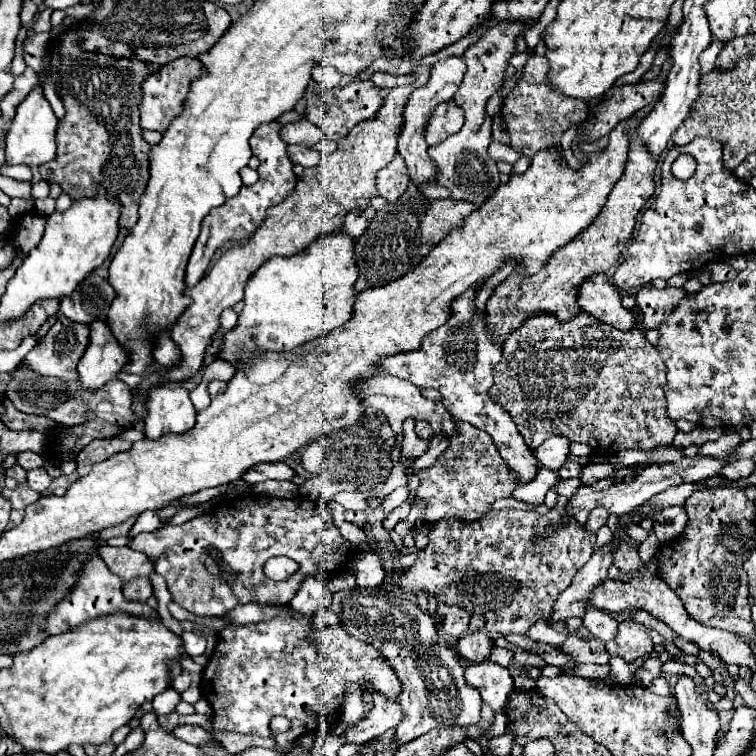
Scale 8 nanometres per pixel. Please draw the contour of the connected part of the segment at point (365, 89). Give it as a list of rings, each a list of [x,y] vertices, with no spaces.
[[[366,80],[366,82],[350,82],[350,84],[346,84],[346,86],[336,86],[336,88],[332,88],[332,90],[326,90],[326,92],[322,92],[322,94],[318,94],[318,96],[308,98],[304,116],[306,116],[306,120],[310,120],[310,122],[314,122],[316,126],[320,126],[320,128],[324,130],[324,134],[326,134],[328,140],[338,142],[338,140],[344,138],[358,122],[368,120],[368,118],[374,118],[376,112],[378,112],[378,108],[382,106],[386,94],[388,94],[388,90],[374,86],[370,80]]]

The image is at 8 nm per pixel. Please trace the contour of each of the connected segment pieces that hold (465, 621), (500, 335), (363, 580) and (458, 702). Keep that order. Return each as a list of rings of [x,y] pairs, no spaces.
[[[438,604],[440,610],[440,626],[438,626],[438,636],[440,636],[440,644],[446,644],[444,638],[452,636],[452,638],[460,638],[470,624],[470,614],[460,608],[460,606],[448,606],[448,604]]]
[[[630,138],[630,150],[628,150],[628,164],[624,170],[624,176],[614,184],[608,202],[596,216],[596,220],[588,226],[588,230],[582,230],[568,246],[562,246],[548,258],[548,262],[536,272],[528,276],[520,276],[518,270],[514,270],[501,284],[499,284],[486,304],[486,322],[488,332],[496,342],[504,342],[506,336],[516,330],[528,316],[538,314],[540,310],[554,312],[558,318],[574,318],[578,310],[578,288],[580,284],[592,276],[594,272],[606,272],[610,270],[620,250],[630,242],[632,230],[636,224],[636,214],[646,204],[646,200],[654,194],[654,170],[656,170],[658,158],[652,158],[648,148],[644,148],[644,142],[640,138]]]
[[[362,552],[352,562],[352,572],[354,572],[360,588],[378,588],[386,578],[384,564],[382,564],[380,556],[374,552]]]
[[[388,586],[386,590],[336,592],[330,608],[350,636],[376,646],[376,650],[392,664],[396,676],[404,684],[400,694],[404,720],[396,728],[396,736],[402,744],[412,742],[440,724],[466,728],[480,720],[482,698],[478,690],[466,684],[464,668],[460,666],[456,654],[438,644],[434,618],[418,608],[412,594],[394,586]]]

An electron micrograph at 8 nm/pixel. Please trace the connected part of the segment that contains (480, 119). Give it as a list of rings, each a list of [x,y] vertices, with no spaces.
[[[498,22],[494,26],[488,26],[488,30],[478,38],[478,42],[474,42],[464,54],[468,72],[454,98],[456,106],[460,106],[464,110],[464,126],[460,132],[448,136],[444,142],[428,148],[430,158],[440,168],[436,182],[440,186],[446,186],[454,200],[482,204],[500,186],[500,172],[496,168],[496,162],[488,156],[488,146],[492,142],[492,130],[490,130],[492,116],[486,114],[486,104],[496,94],[500,84],[504,82],[504,74],[510,64],[510,56],[516,54],[518,36],[522,36],[524,28],[528,28],[532,24],[534,22],[508,22],[508,24]]]

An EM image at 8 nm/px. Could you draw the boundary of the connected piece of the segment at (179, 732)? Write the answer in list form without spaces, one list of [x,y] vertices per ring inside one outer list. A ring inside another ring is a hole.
[[[176,726],[172,734],[176,734],[176,738],[194,746],[200,746],[200,742],[208,742],[208,732],[202,730],[200,726]]]

